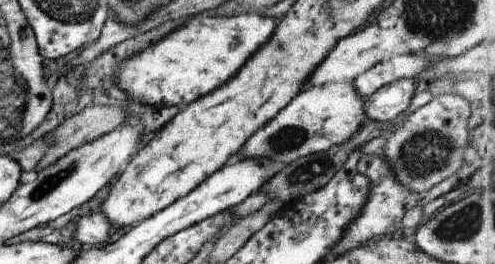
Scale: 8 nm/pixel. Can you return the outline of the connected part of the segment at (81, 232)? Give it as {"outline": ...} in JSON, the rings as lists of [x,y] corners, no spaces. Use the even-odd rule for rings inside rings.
{"outline":[[[101,212],[89,213],[77,221],[75,241],[83,246],[107,245],[116,237],[107,217]]]}

